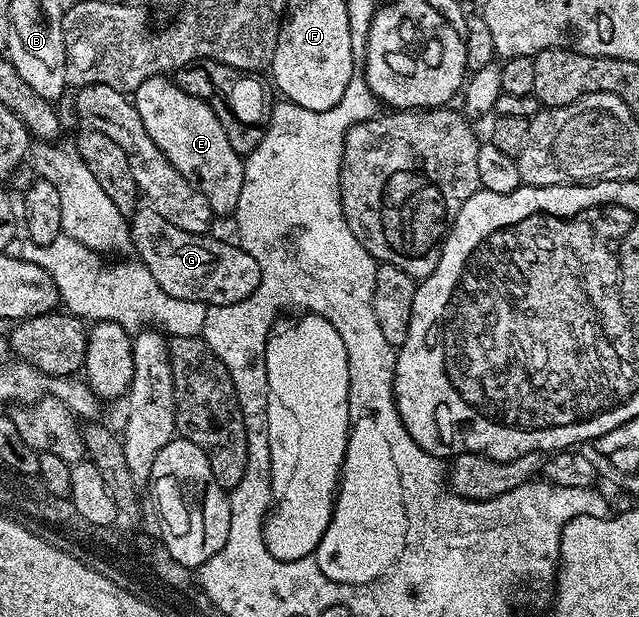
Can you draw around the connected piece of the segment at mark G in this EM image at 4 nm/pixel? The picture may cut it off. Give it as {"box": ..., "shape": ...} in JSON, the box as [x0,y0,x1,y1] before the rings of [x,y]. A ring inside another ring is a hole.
{"box":[131,205,261,307],"shape":[[[148,205],[133,212],[131,230],[136,258],[151,269],[151,277],[159,281],[159,289],[176,299],[222,307],[249,299],[261,281],[261,270],[255,257],[248,255],[239,245],[209,239],[208,234],[187,233],[171,225],[167,217],[159,217],[159,213]]]}

